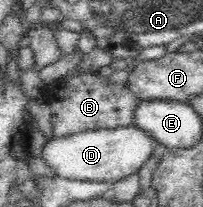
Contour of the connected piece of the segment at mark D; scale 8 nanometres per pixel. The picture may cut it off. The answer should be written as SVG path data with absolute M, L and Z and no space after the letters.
M128 125L127 127L100 128L80 131L65 137L52 137L42 148L42 160L62 178L88 182L112 182L138 173L142 164L150 158L154 138L144 131Z

